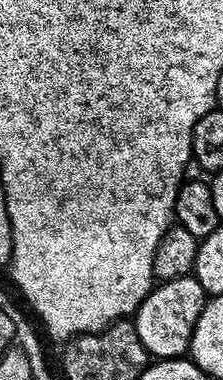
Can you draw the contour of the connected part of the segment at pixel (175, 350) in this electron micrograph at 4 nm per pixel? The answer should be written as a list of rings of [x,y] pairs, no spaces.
[[[195,275],[183,276],[157,283],[148,297],[138,306],[134,323],[142,346],[146,346],[149,357],[156,360],[175,360],[189,355],[194,326],[202,314],[206,293]]]

